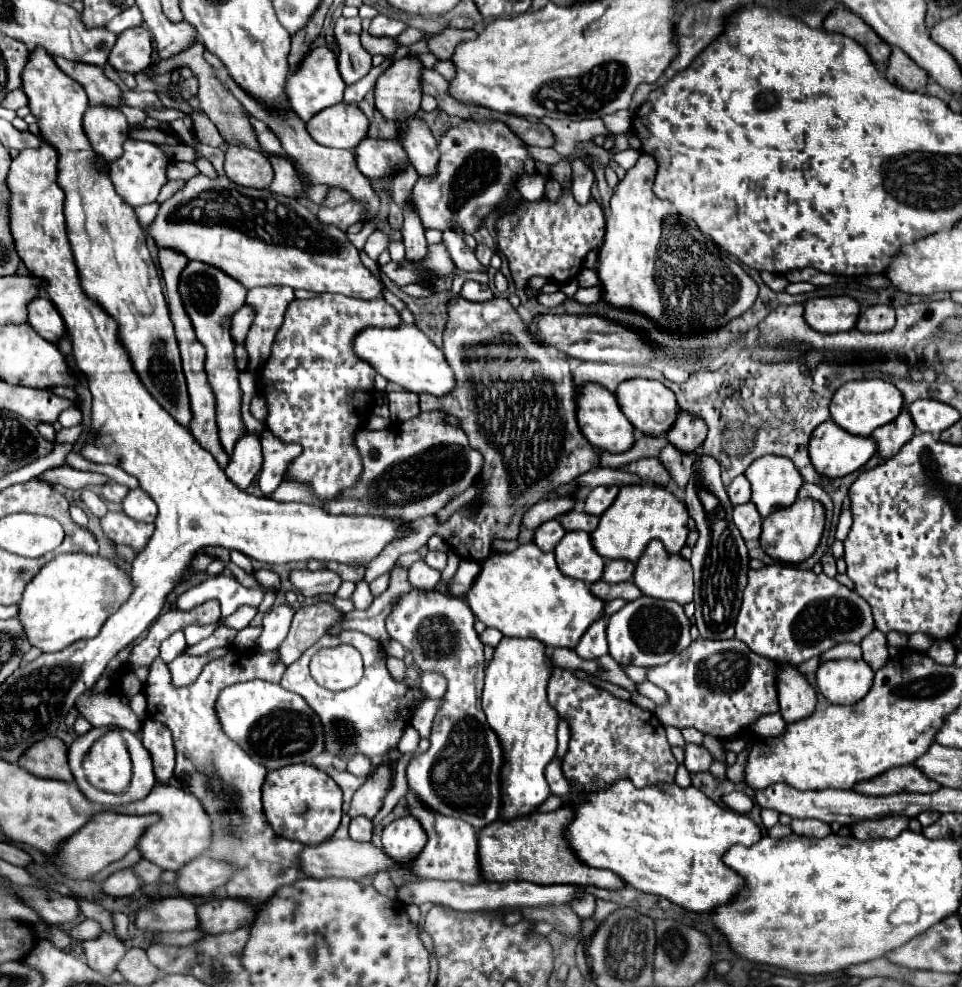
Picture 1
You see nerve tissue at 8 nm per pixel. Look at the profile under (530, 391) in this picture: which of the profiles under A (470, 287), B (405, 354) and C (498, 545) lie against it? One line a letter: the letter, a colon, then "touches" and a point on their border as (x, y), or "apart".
A: touches (476, 301)
B: touches (453, 374)
C: touches (499, 538)

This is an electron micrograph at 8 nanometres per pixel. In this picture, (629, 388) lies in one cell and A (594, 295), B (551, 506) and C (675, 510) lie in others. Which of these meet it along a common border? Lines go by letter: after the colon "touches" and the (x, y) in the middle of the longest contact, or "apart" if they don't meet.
A: apart
B: apart
C: apart

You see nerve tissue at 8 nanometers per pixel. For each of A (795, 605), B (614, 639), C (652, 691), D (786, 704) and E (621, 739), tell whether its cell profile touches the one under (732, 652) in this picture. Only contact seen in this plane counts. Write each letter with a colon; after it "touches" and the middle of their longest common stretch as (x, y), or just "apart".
A: touches (756, 652)
B: touches (673, 657)
C: touches (663, 690)
D: touches (777, 689)
E: touches (659, 719)

